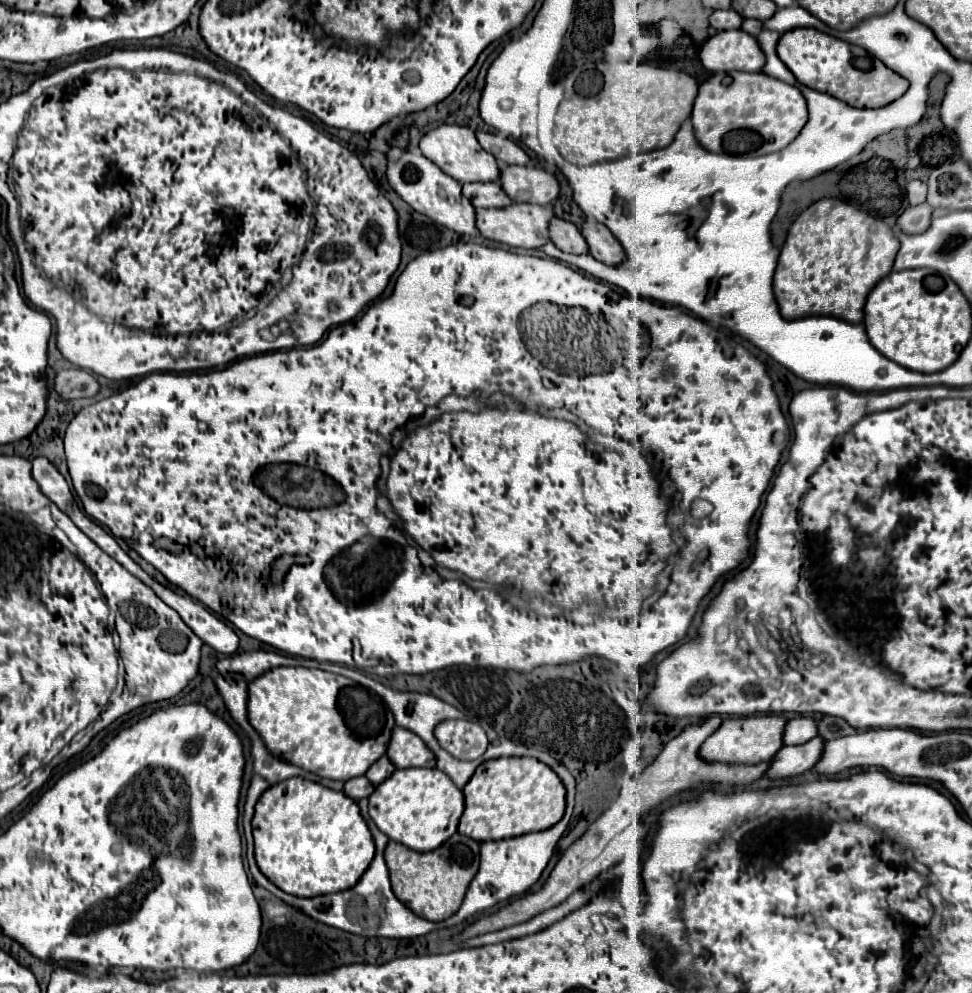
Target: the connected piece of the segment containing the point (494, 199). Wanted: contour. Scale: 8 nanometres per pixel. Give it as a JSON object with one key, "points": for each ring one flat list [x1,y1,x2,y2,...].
{"points":[[466,182,462,184,462,194,474,208,504,208,510,204,498,182]]}

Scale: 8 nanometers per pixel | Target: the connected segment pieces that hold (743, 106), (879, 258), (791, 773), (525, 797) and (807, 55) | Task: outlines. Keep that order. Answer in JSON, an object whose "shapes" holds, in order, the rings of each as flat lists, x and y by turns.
{"shapes":[[[718,72,700,84,692,124,698,142,716,154,764,156,786,148,808,122,806,100,796,86,762,72]],[[824,198,808,206,790,226,786,242,778,256,774,270,774,294,780,306,780,314,786,320,806,316,834,316,852,324,862,322,862,308,870,290,892,272,894,256,900,248,898,238,882,220,872,218,853,204,836,198]],[[820,736,800,746,782,746,780,752,776,752,776,756,772,758,772,768,768,768,764,776,772,780,800,776,820,760,822,748,824,740]],[[496,758,480,764,464,786,464,814,458,832,478,842,502,840,554,826,564,814,566,790,560,778,536,758]],[[794,28,784,32,778,40,778,56,800,84,840,98,846,104,860,102,860,106,852,104,854,108,880,108,894,102,908,90,906,78,886,68,868,52,814,28]]]}

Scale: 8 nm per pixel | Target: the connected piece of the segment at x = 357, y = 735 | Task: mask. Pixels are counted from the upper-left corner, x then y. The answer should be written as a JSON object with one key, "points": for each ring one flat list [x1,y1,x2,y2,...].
{"points":[[272,668,248,684,248,720,278,760,324,778,362,776,384,756,394,718,382,700,356,682,312,668]]}

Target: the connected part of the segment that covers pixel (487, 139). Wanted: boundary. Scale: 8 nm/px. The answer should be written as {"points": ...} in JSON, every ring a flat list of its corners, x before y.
{"points":[[476,132,476,138,478,138,480,146,486,152,490,152,500,166,502,164,528,164,530,162,526,152,510,138,504,138,504,136,492,134,492,132]]}

